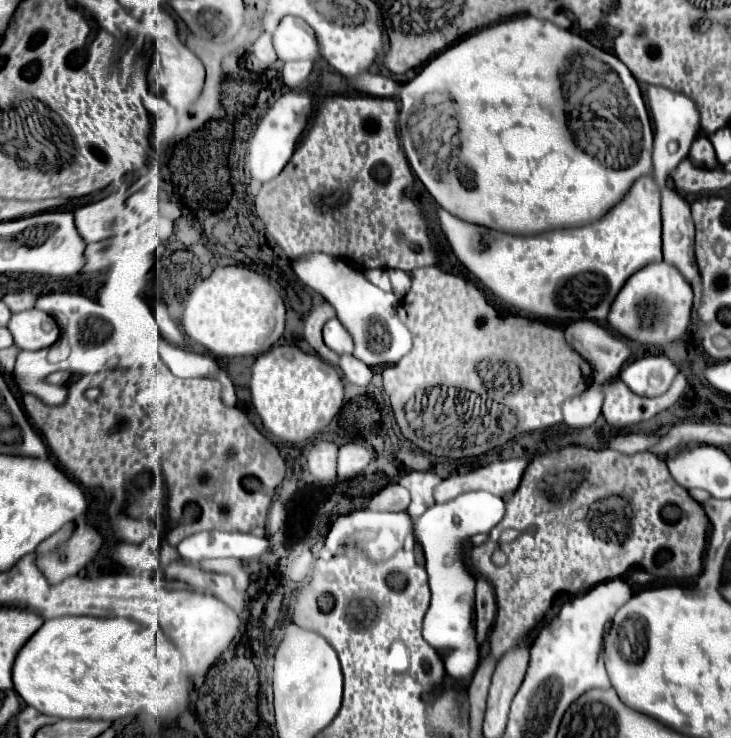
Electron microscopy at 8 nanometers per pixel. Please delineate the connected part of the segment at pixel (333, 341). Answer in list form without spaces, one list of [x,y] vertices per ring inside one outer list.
[[[336,318],[324,324],[324,344],[328,344],[336,354],[350,354],[354,348],[352,336],[346,332],[346,328]]]

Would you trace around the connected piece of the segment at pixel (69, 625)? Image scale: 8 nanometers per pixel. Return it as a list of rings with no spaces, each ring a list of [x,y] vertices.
[[[62,616],[62,618],[52,618],[46,620],[36,632],[34,636],[20,648],[14,668],[12,668],[12,682],[14,682],[14,690],[18,692],[18,696],[32,708],[36,708],[42,714],[48,716],[56,716],[56,718],[70,718],[70,720],[118,720],[124,718],[128,714],[136,714],[138,710],[146,710],[152,716],[168,716],[168,718],[176,718],[182,714],[182,710],[188,704],[188,674],[178,658],[178,650],[176,650],[176,660],[174,658],[166,658],[166,654],[160,654],[160,646],[158,640],[162,640],[160,630],[142,626],[134,620],[128,618],[92,618],[92,616]]]

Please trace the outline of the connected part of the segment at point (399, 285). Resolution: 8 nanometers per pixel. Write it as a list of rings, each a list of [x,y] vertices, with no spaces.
[[[388,270],[390,280],[392,280],[392,288],[400,290],[400,292],[408,292],[410,288],[410,274],[402,272],[402,270]]]

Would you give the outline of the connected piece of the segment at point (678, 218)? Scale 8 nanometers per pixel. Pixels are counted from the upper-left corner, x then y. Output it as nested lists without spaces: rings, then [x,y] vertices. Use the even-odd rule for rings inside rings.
[[[664,188],[661,197],[663,261],[676,266],[686,282],[698,276],[694,258],[694,224],[690,204],[674,190]]]

